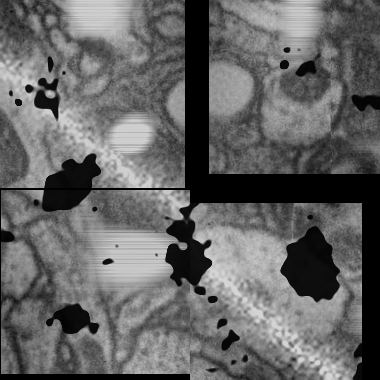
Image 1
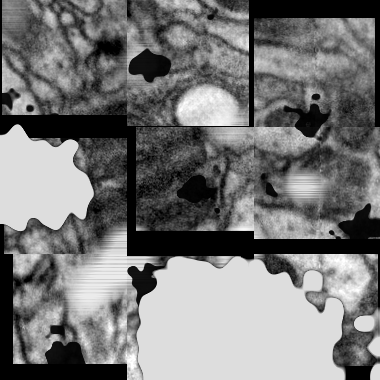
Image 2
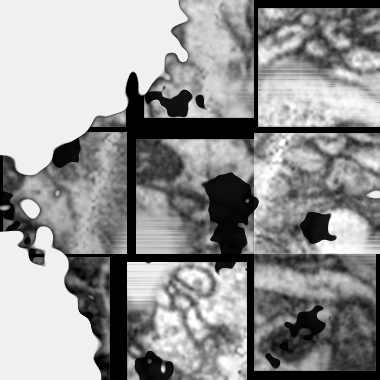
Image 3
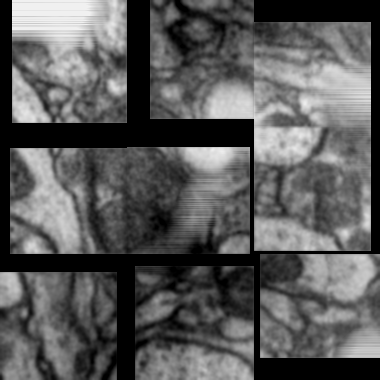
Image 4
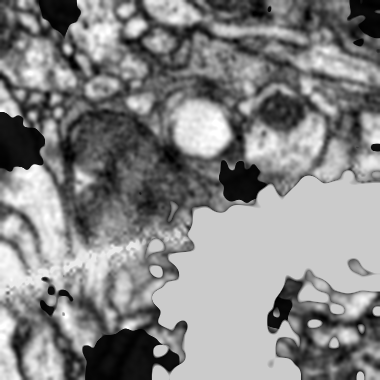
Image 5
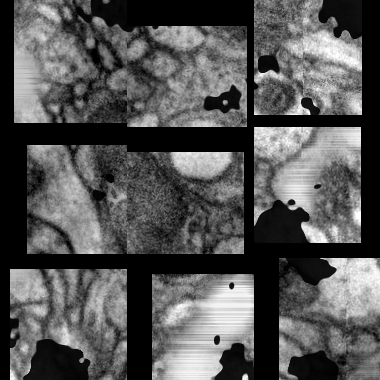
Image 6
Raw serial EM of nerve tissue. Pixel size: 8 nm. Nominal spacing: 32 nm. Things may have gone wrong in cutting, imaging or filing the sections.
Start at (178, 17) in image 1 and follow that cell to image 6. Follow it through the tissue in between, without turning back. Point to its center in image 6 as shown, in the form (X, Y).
(160, 63)

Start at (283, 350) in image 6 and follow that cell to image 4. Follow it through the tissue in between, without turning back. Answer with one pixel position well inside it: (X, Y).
(273, 334)

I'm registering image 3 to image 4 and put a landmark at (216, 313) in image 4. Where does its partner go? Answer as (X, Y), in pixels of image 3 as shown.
(342, 46)

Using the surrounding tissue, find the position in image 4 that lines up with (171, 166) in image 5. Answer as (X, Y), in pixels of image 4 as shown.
(176, 183)

